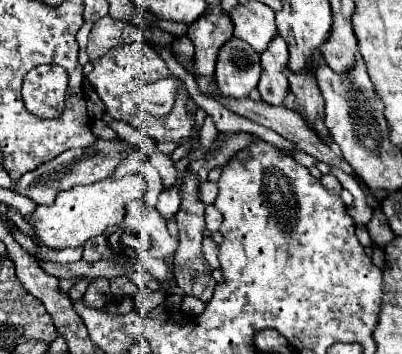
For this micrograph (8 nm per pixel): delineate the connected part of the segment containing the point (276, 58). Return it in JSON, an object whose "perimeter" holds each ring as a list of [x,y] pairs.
{"perimeter":[[[277,34],[273,38],[271,46],[267,46],[267,50],[261,54],[261,70],[263,70],[263,74],[261,74],[257,90],[261,92],[261,98],[267,104],[273,104],[273,106],[283,104],[283,98],[285,98],[287,90],[289,90],[287,76],[285,76],[287,62],[289,62],[287,44]]]}

